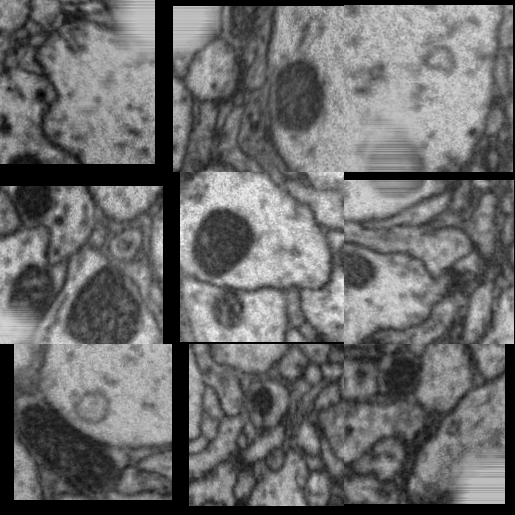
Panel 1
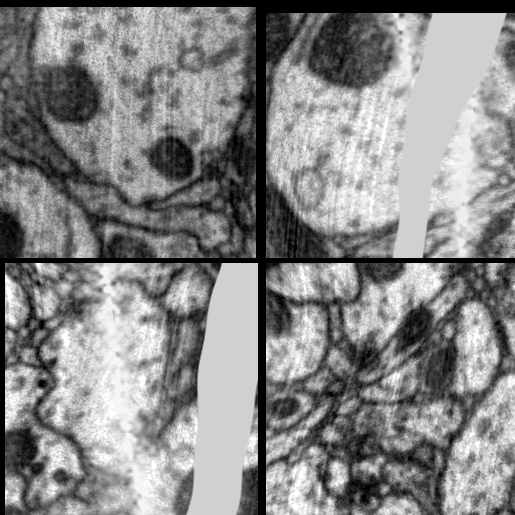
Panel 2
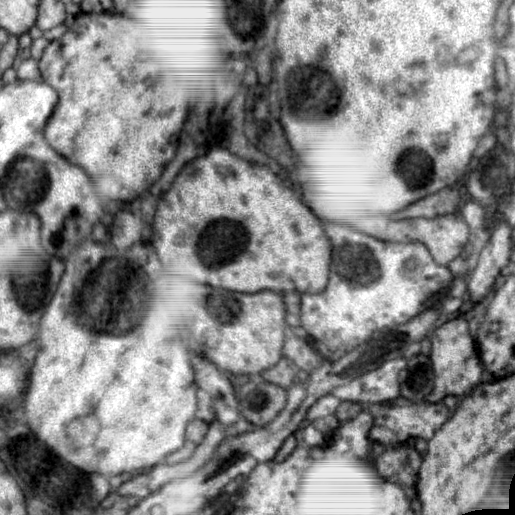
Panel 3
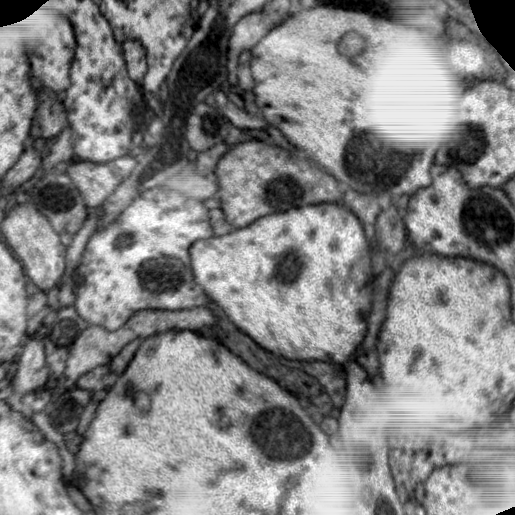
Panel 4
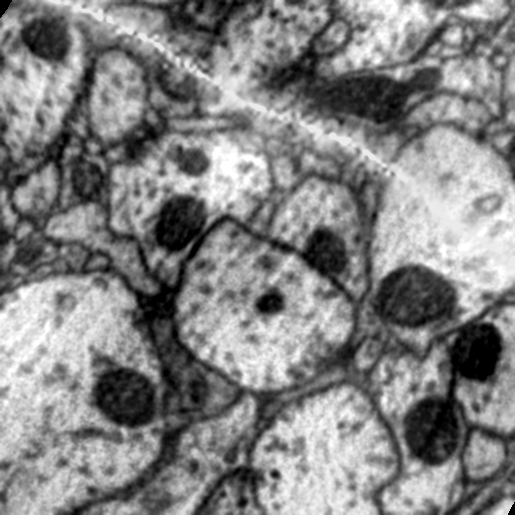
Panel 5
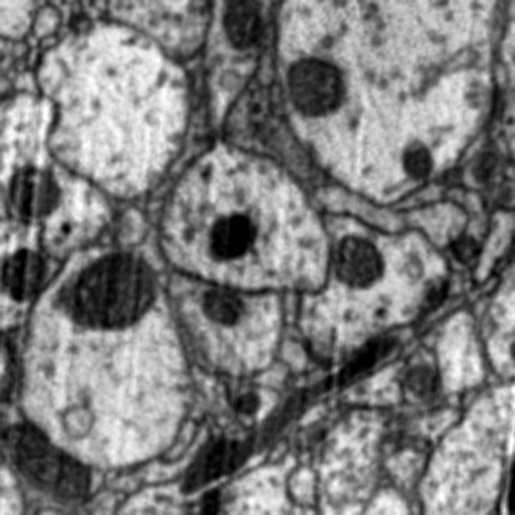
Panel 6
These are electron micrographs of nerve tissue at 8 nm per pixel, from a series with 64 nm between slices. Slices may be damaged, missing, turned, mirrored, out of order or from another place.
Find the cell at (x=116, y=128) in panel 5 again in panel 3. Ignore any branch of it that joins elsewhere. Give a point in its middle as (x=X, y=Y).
(x=458, y=367)

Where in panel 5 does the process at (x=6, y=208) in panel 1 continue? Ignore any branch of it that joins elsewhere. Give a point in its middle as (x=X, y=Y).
(x=482, y=454)

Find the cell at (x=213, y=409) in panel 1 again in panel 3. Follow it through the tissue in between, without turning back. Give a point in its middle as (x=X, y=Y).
(x=205, y=407)

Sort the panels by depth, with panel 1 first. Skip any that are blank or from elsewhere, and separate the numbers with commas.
1, 2, 3, 6, 4, 5

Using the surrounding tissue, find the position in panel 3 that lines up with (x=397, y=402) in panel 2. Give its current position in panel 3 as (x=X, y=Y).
(x=376, y=402)

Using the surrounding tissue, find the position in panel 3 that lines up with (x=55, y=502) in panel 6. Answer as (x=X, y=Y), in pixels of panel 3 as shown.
(x=56, y=511)

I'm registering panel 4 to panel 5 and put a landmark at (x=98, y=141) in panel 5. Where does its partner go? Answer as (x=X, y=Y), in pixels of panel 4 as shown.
(x=54, y=301)

